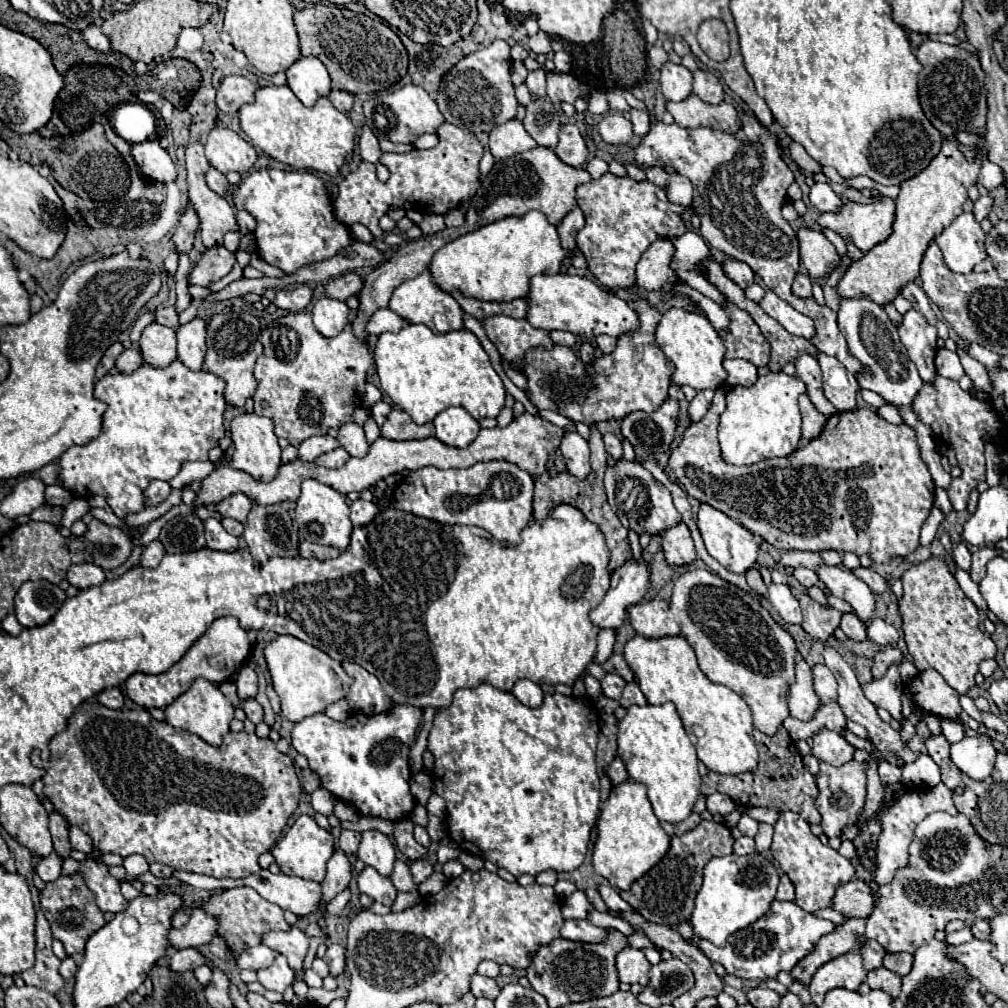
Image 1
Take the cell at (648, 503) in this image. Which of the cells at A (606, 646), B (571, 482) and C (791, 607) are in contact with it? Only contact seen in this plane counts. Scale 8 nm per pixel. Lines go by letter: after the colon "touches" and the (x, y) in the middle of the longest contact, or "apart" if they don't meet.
A: apart
B: touches (609, 503)
C: apart

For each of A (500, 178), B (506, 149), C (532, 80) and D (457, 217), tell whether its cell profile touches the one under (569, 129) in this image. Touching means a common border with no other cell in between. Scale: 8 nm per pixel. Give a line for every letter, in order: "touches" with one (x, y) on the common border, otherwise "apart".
A: touches (563, 160)
B: apart
C: apart
D: apart

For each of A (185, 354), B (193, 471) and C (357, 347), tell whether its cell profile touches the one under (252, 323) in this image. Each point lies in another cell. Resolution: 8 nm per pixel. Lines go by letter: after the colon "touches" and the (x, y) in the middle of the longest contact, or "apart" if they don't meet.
A: touches (206, 345)
B: apart
C: touches (255, 363)

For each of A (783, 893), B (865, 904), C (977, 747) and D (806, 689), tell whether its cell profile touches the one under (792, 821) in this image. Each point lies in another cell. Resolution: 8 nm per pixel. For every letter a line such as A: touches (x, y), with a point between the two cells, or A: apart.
A: touches (793, 885)
B: touches (837, 887)
C: apart
D: apart

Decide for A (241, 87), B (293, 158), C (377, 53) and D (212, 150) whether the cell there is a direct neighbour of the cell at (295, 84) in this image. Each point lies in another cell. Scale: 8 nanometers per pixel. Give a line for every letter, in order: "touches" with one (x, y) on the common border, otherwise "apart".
A: apart
B: touches (300, 100)
C: touches (323, 64)
D: apart

